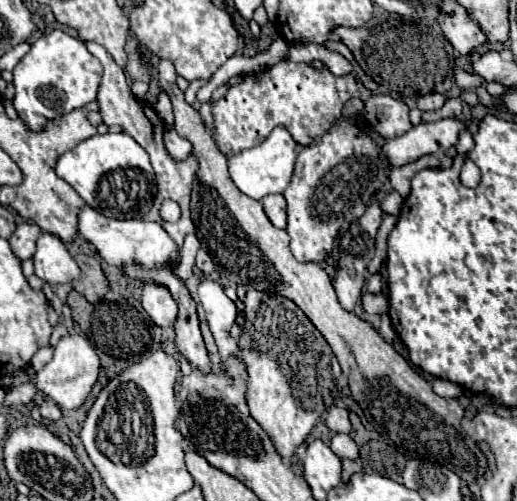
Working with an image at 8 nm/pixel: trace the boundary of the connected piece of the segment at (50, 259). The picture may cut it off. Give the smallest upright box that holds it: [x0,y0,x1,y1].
[32,233,80,285]

